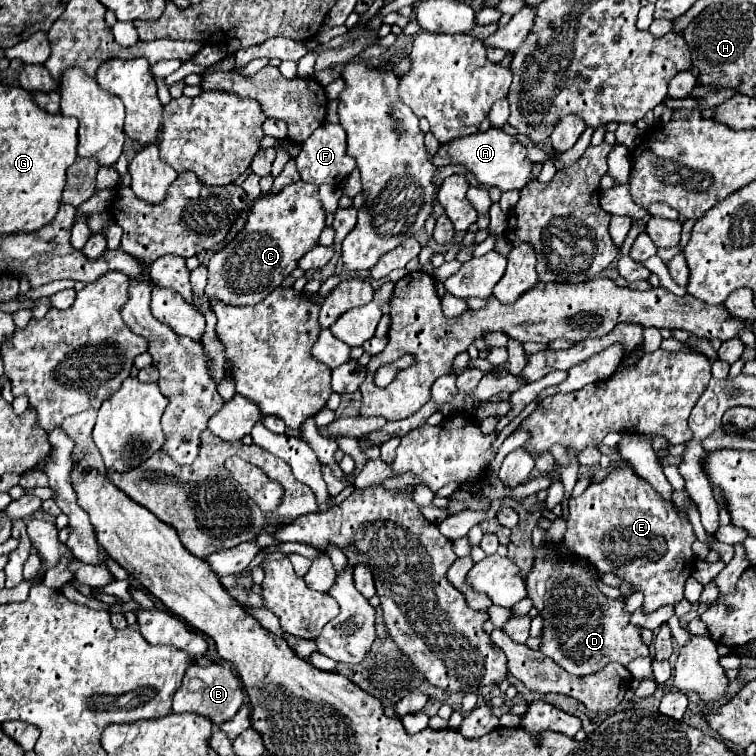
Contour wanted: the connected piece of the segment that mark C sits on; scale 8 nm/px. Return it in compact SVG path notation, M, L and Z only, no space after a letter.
M296 181L292 185L286 185L278 193L268 193L260 199L256 199L248 209L248 219L244 229L228 243L224 249L216 251L206 269L208 269L208 285L206 293L208 297L216 297L218 301L224 301L226 305L256 305L260 303L268 293L272 293L276 287L282 285L282 281L298 267L298 261L318 245L318 237L324 229L324 217L326 211L322 209L320 197L318 197L318 185L310 185L304 181Z

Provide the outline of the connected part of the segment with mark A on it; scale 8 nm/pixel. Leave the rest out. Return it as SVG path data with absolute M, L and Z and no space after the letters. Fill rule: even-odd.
M498 129L478 131L474 135L460 137L460 141L452 141L452 145L442 145L434 155L432 163L436 167L462 163L474 173L478 183L488 187L498 187L500 191L512 191L512 189L520 191L532 179L532 161L528 159L526 147L516 137L510 137L508 133Z

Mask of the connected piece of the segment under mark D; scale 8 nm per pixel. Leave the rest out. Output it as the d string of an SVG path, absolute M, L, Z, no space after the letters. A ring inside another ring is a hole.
M546 547L534 549L534 565L532 565L530 573L526 575L528 597L532 599L540 617L544 619L540 651L572 675L592 675L592 673L600 671L604 665L608 665L610 661L628 665L636 657L650 655L648 647L644 645L644 641L640 637L640 627L632 625L630 613L624 611L624 599L606 597L596 585L596 575L598 575L598 571L590 569L588 561L584 561L584 559L576 561L572 555L562 555L558 549L554 549L548 555Z

